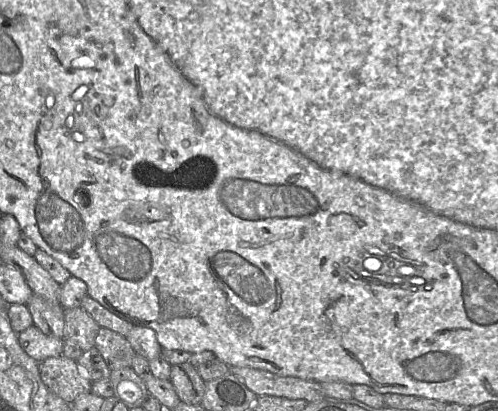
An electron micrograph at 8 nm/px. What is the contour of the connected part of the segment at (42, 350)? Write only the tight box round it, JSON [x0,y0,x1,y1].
[17,325,65,363]

